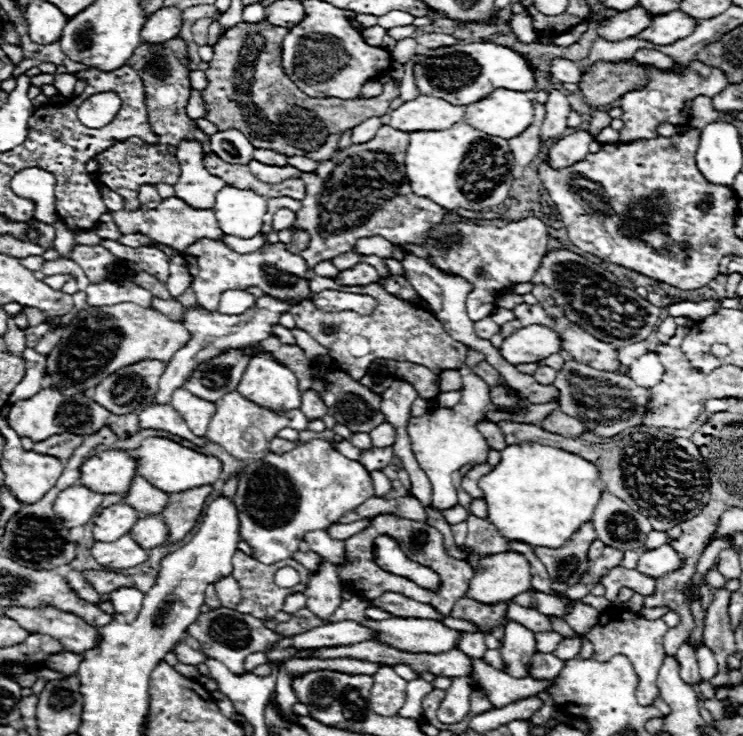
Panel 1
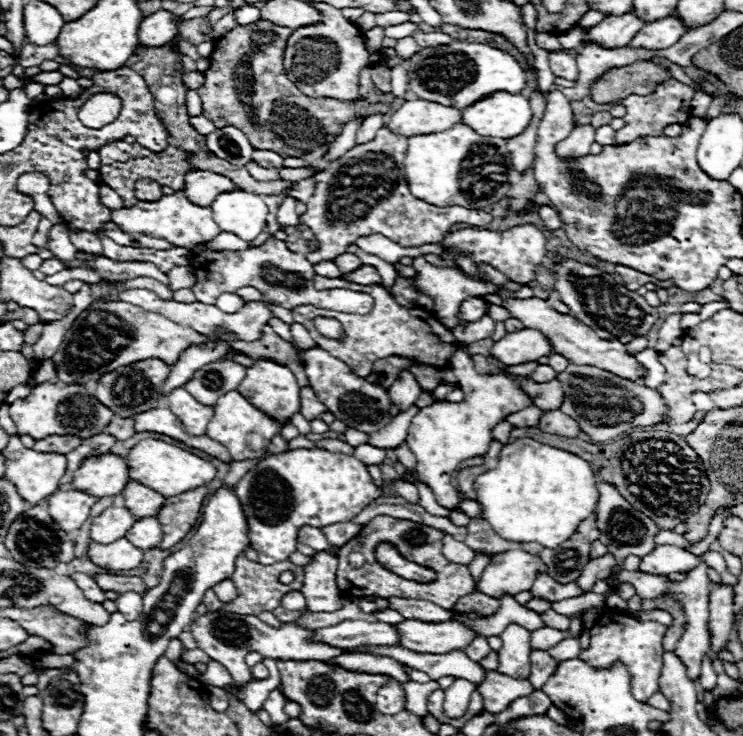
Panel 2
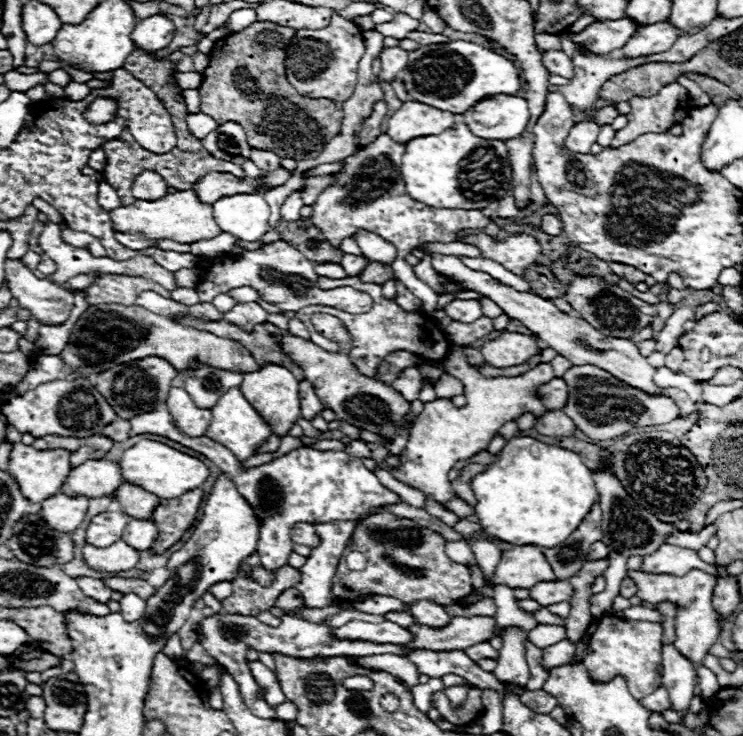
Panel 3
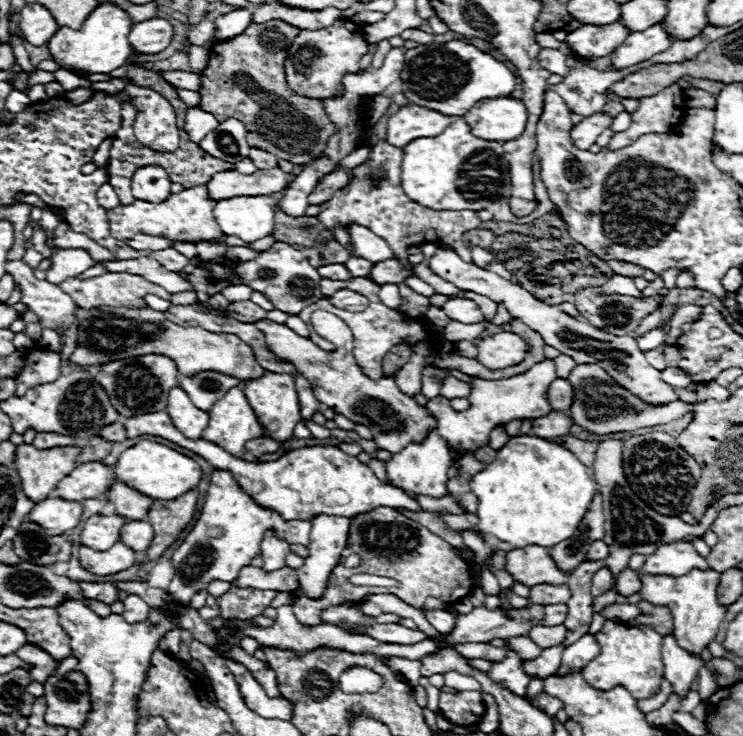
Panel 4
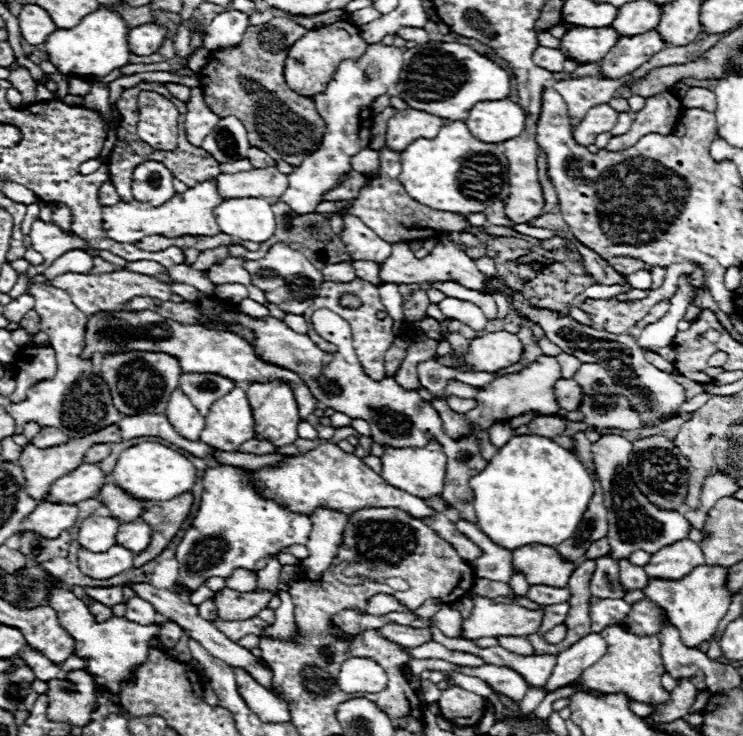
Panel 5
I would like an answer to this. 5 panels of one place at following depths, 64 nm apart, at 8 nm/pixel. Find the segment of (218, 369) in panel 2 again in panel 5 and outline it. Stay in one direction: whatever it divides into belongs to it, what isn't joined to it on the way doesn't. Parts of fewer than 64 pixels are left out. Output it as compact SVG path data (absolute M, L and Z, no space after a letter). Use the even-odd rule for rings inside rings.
M182 374L178 388L188 394L200 414L206 414L216 398L222 398L232 390L236 382L220 374Z

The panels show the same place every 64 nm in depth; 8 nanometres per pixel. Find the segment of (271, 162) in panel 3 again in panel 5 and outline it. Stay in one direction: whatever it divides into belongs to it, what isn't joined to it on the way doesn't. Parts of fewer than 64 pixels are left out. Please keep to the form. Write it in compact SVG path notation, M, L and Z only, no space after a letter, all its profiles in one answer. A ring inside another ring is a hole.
M250 148L248 150L248 160L252 162L254 168L264 168L264 166L276 166L274 158L270 158L266 152L262 152L260 148Z

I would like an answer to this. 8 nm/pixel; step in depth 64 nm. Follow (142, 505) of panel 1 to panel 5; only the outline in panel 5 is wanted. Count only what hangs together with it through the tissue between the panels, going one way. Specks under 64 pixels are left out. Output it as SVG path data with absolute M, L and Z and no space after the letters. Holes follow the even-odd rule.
M104 484L100 494L102 494L104 506L108 506L112 516L118 520L132 522L142 514L144 502L136 502L136 498L132 498L130 494L124 494L124 490L120 490L120 486L116 484Z

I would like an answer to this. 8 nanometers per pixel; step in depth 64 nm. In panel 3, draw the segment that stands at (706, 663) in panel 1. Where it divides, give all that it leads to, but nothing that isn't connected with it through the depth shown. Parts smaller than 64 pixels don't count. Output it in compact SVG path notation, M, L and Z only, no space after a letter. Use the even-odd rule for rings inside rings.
M702 666L698 670L698 680L696 682L698 682L702 698L710 698L710 696L714 696L720 690L720 686L716 682L716 674L712 670L708 670L706 666Z

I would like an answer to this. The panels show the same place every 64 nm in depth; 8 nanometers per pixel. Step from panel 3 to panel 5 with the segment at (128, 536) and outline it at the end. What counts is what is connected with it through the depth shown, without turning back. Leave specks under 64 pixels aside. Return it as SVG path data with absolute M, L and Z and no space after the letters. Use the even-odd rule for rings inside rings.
M140 518L134 522L120 524L120 528L116 532L116 542L126 546L128 550L132 550L134 554L140 554L140 550L144 550L144 546L148 546L150 538L152 538L152 528Z

